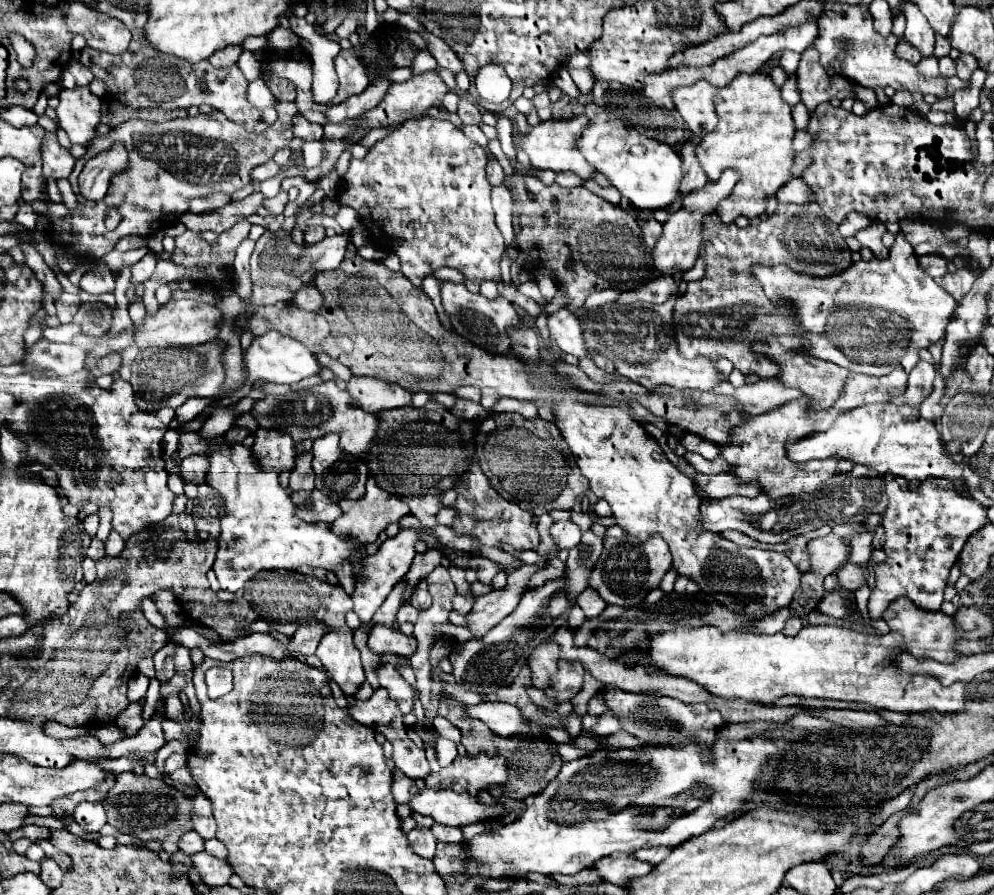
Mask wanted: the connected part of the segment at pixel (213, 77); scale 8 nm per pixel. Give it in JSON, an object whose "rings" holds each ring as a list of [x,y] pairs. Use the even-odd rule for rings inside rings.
{"rings":[[[119,11],[119,19],[129,27],[133,39],[129,43],[129,49],[121,55],[109,55],[95,49],[83,49],[81,51],[81,65],[89,67],[97,79],[103,79],[111,95],[117,97],[121,103],[129,107],[159,107],[159,109],[187,109],[191,105],[207,103],[213,109],[227,115],[227,119],[243,125],[251,133],[261,133],[277,119],[275,107],[253,107],[247,101],[247,85],[249,81],[241,73],[237,65],[227,69],[215,69],[209,61],[199,61],[195,65],[187,63],[185,59],[171,57],[165,53],[155,51],[147,39],[143,39],[143,25],[147,21],[147,13],[135,13],[135,11]]]}

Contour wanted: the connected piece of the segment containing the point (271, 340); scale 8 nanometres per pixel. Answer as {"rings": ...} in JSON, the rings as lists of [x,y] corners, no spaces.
{"rings":[[[267,331],[259,337],[255,337],[251,341],[251,345],[245,351],[245,365],[249,371],[249,377],[253,381],[261,379],[261,381],[269,381],[269,383],[299,383],[305,377],[317,375],[319,371],[319,363],[315,359],[315,355],[301,345],[299,341],[293,341],[291,337],[285,337],[277,331]]]}

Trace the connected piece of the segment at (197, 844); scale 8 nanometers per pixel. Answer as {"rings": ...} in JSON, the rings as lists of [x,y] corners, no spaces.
{"rings":[[[189,831],[187,835],[183,835],[183,839],[179,839],[177,847],[179,847],[179,851],[183,851],[185,855],[193,855],[193,853],[203,851],[203,839],[199,837],[199,833]]]}

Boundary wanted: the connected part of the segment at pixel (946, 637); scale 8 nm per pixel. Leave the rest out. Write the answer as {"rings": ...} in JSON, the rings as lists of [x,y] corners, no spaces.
{"rings":[[[899,597],[887,607],[887,611],[883,613],[883,619],[891,627],[891,631],[897,631],[903,635],[907,643],[907,653],[915,655],[917,659],[929,657],[939,663],[953,663],[959,657],[959,653],[953,649],[953,645],[959,641],[959,633],[949,615],[941,611],[923,611],[915,607],[907,597]]]}

